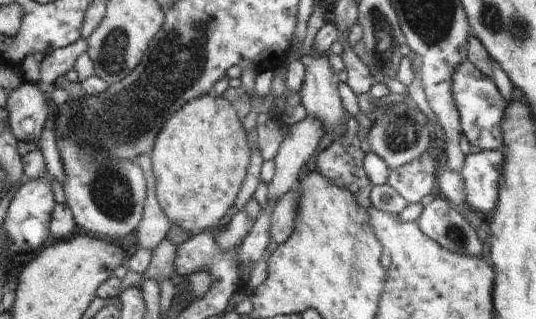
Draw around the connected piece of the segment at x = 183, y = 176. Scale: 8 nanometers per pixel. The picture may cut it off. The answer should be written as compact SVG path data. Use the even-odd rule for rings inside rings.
M202 95L186 103L182 109L170 115L158 135L152 149L152 170L156 178L156 197L162 213L170 225L176 225L190 235L202 231L217 231L225 224L230 207L235 205L240 187L247 175L251 157L242 120L234 107L224 97Z

